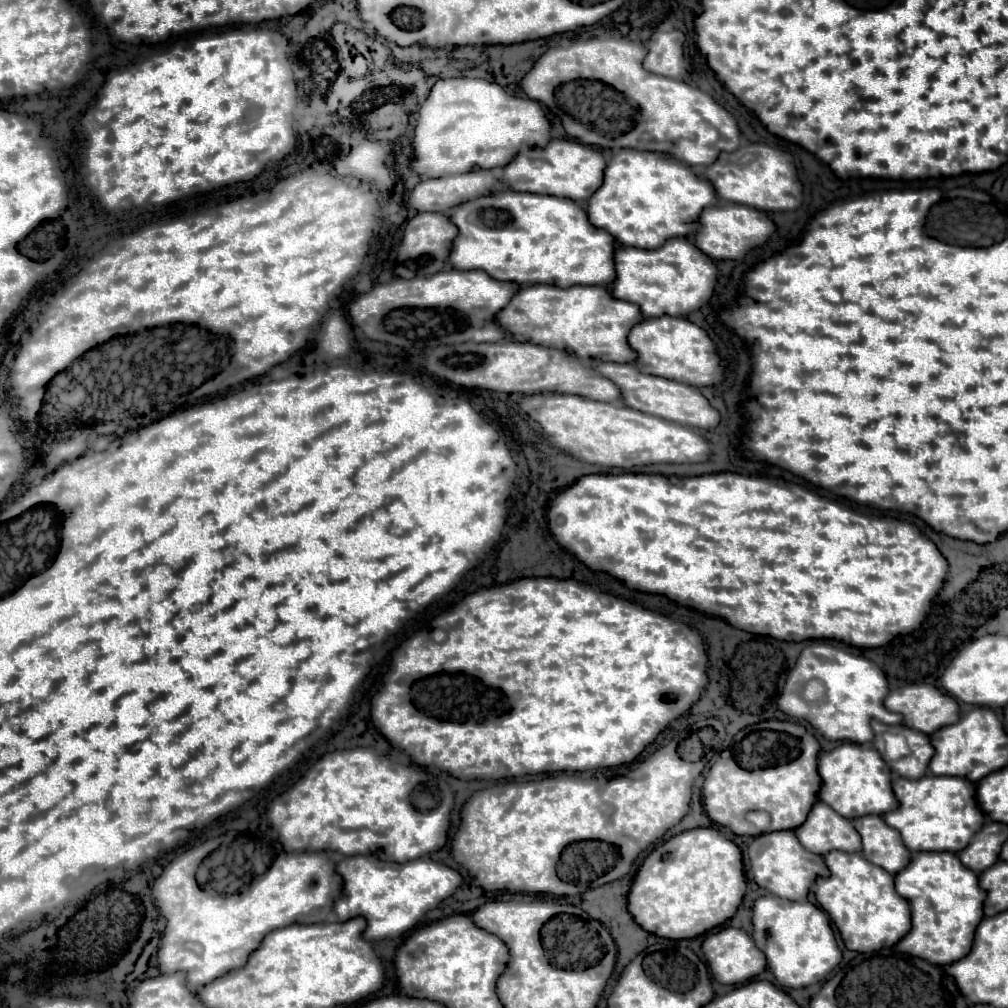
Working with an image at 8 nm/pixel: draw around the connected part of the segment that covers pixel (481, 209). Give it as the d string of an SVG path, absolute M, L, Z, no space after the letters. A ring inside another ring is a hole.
M506 189L502 193L458 205L450 215L450 219L460 229L450 253L450 265L454 269L462 271L482 269L498 281L514 281L520 285L538 285L538 283L558 285L558 287L612 285L612 281L616 279L616 269L614 269L616 239L608 231L594 227L588 221L586 209L572 199L518 193Z

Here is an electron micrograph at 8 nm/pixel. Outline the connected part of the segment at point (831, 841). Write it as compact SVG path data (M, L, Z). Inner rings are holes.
M822 801L812 807L806 823L796 829L796 837L808 851L818 855L834 849L846 853L858 853L862 849L862 839L854 823Z

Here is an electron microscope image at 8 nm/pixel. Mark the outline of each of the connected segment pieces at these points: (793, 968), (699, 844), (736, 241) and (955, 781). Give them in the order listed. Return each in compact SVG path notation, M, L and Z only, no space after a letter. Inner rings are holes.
M776 895L760 897L754 903L754 931L752 939L768 959L768 969L776 981L788 989L808 987L812 983L826 981L828 975L842 961L836 935L830 927L828 915L810 901L790 901Z
M698 827L674 835L642 863L628 895L634 921L666 939L692 939L726 923L746 893L746 875L738 845L714 827Z
M722 203L704 209L704 213L700 215L700 229L694 233L692 239L712 259L742 259L748 251L764 245L774 231L776 223L766 213L746 205Z
M926 775L922 779L894 779L894 793L900 807L886 813L884 821L898 829L904 845L910 851L952 851L960 853L968 847L972 835L980 831L984 813L978 807L976 785L962 777L936 777Z

